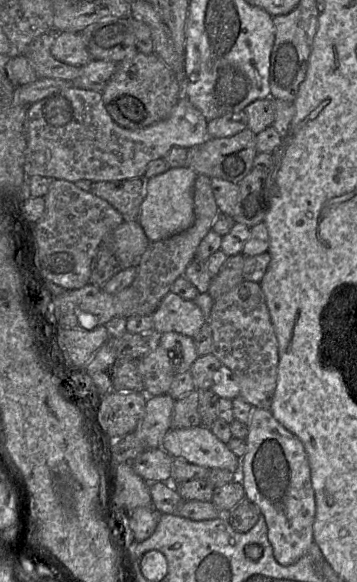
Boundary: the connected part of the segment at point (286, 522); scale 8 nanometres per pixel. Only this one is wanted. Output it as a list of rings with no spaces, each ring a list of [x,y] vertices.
[[[252,407],[246,437],[246,453],[240,459],[238,479],[245,491],[245,499],[253,502],[264,516],[267,537],[273,548],[275,560],[288,566],[302,557],[313,542],[315,519],[315,494],[311,482],[310,466],[302,442],[272,415],[270,410]]]

